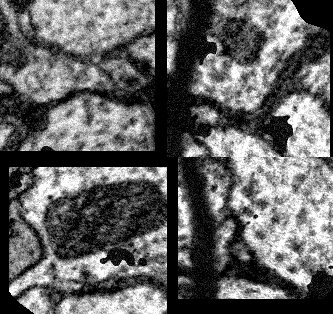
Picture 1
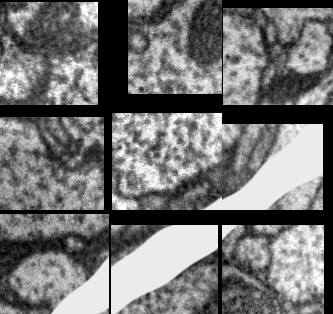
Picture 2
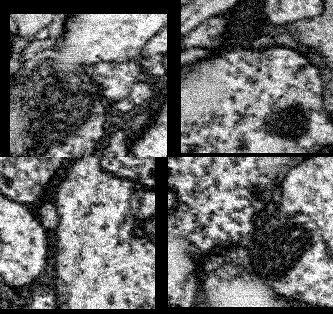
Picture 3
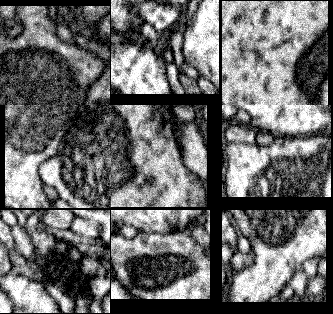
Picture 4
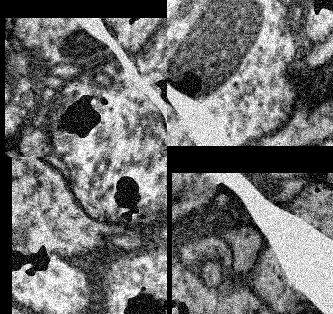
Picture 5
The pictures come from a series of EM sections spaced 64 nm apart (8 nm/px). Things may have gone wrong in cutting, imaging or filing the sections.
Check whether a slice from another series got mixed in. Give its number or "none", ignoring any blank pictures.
4

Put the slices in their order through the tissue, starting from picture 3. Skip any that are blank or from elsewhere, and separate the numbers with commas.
3, 2, 1, 5

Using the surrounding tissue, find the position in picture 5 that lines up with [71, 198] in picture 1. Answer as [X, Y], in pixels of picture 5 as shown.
[249, 37]

